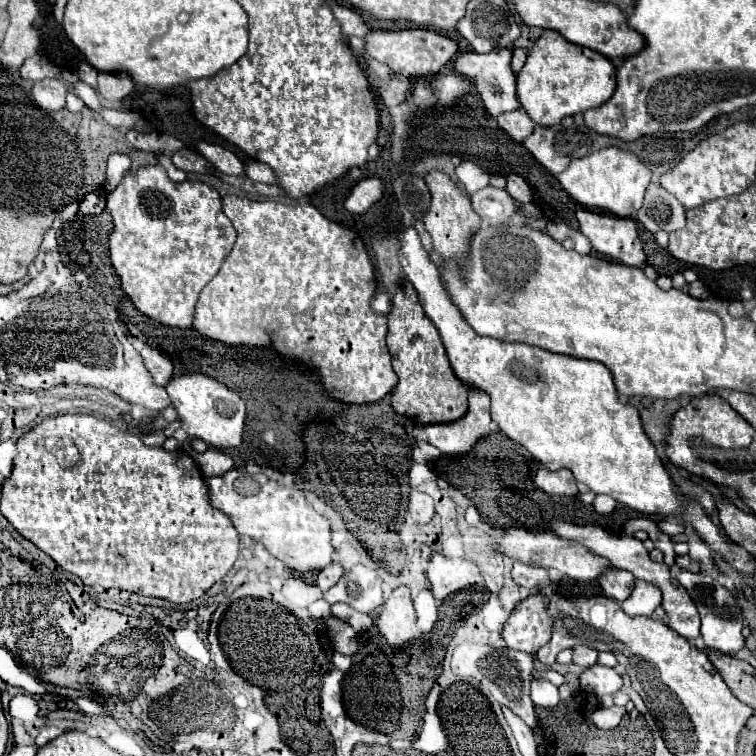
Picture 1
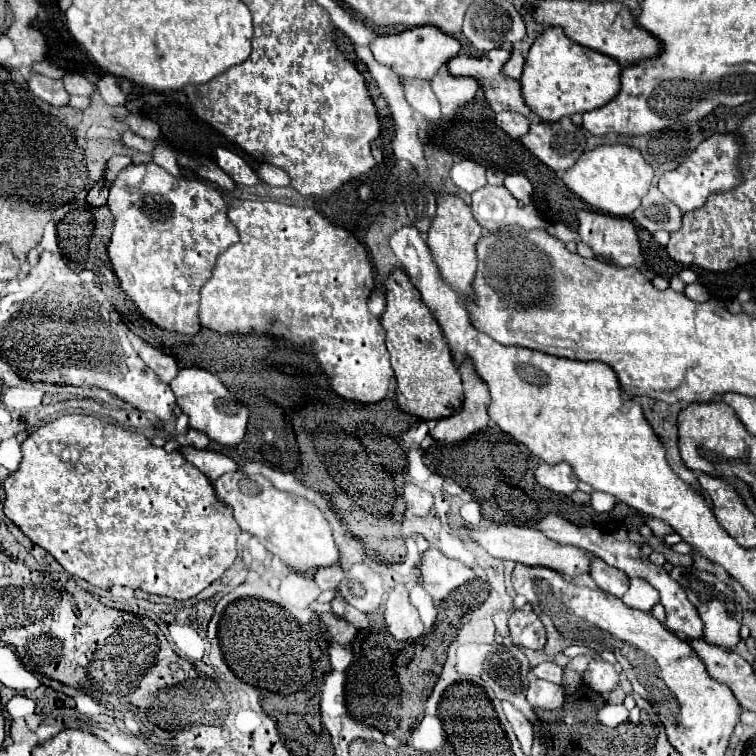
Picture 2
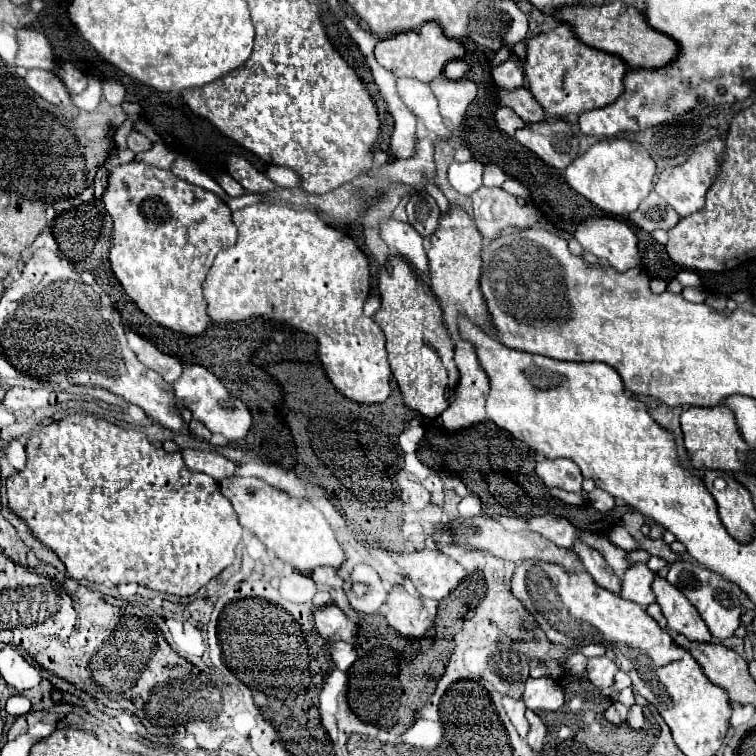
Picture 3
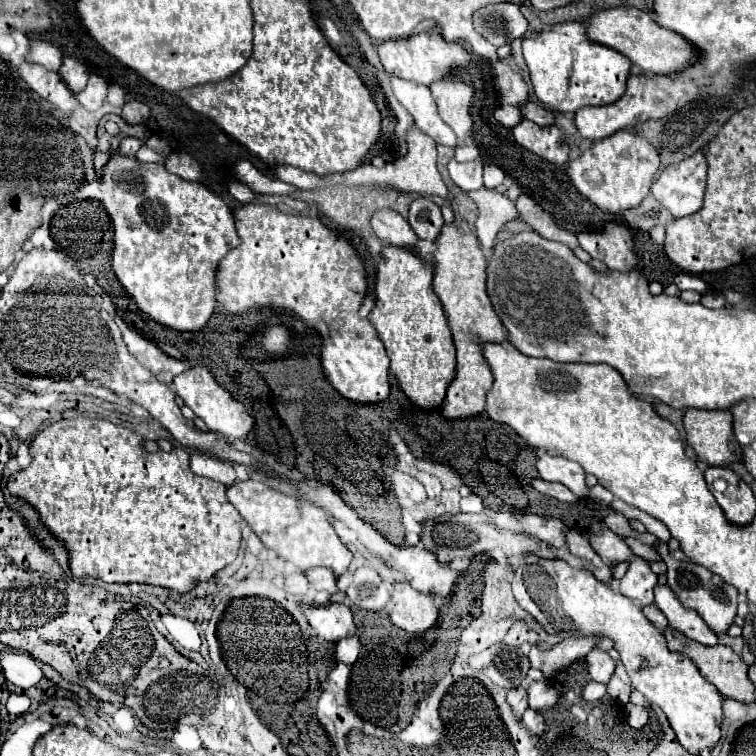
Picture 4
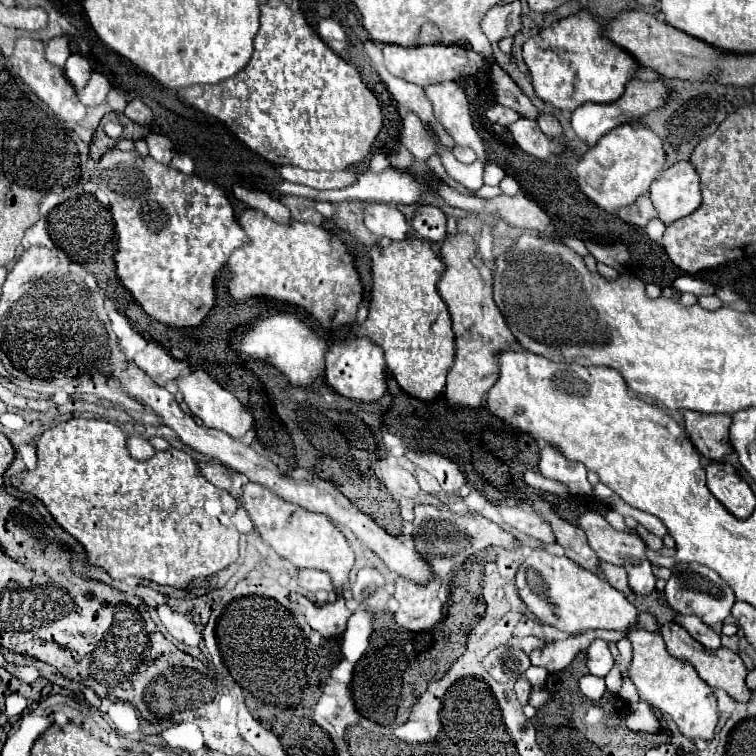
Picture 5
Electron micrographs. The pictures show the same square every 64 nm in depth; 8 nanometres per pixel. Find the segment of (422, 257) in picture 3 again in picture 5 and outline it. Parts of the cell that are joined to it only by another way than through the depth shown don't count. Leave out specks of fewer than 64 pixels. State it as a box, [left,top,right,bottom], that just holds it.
[362,204,410,240]

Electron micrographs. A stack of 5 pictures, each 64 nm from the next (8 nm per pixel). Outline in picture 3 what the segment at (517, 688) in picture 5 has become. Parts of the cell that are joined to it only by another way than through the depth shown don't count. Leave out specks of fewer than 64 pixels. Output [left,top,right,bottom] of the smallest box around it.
[504,696,528,738]

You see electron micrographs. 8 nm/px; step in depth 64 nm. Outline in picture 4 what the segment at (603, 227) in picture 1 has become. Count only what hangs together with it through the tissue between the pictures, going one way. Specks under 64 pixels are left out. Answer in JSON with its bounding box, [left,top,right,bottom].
[578,224,636,272]

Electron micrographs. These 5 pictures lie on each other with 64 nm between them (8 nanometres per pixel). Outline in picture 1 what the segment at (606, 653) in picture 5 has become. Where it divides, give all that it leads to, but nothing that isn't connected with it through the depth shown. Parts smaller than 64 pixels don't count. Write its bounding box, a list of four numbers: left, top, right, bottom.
[580,664,622,696]

